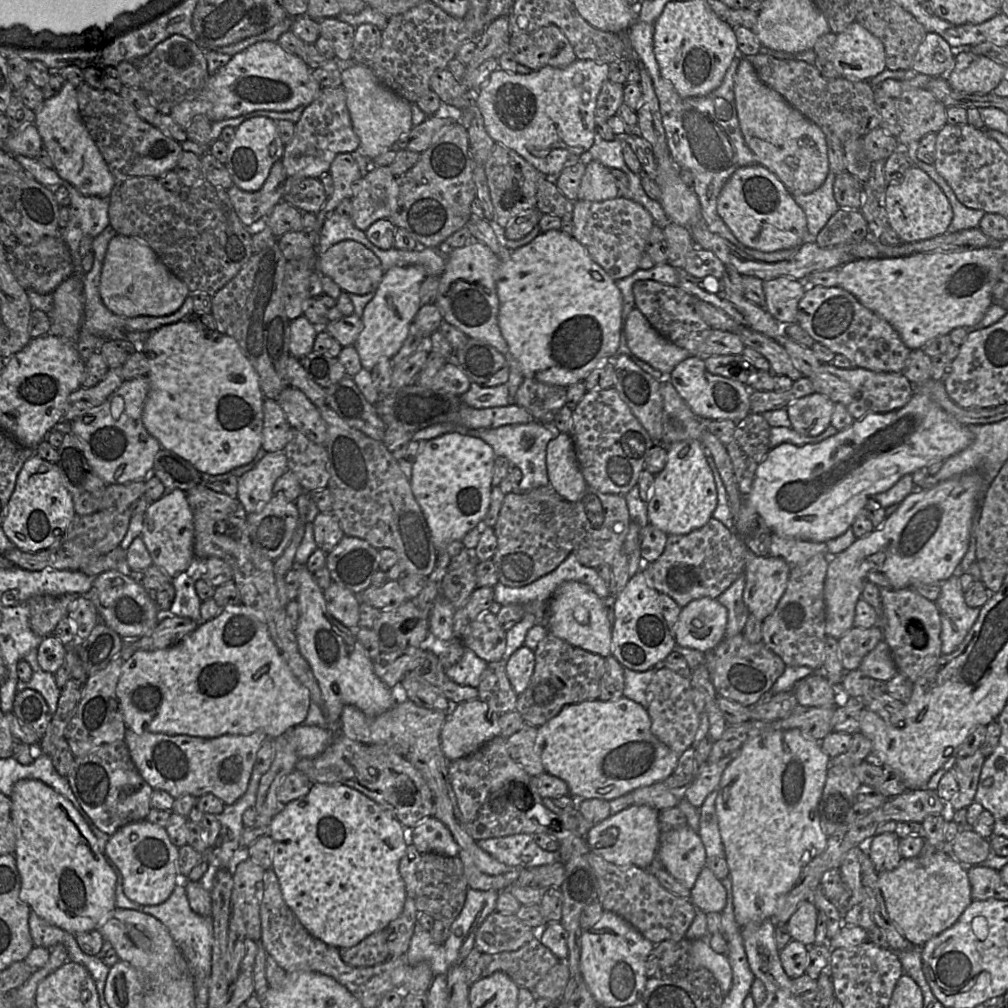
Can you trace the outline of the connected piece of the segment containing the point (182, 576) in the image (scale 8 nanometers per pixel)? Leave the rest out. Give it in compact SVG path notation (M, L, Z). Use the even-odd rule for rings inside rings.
M181 572L171 579L175 589L175 598L169 608L169 613L177 617L187 617L201 623L200 604L201 600L195 590L195 581L186 572Z

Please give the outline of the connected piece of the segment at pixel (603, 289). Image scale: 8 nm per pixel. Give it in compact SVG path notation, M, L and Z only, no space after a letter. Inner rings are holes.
M471 216L464 226L475 240L487 245L499 258L496 293L499 299L498 325L511 355L518 361L524 378L568 387L618 352L623 297L613 280L573 236L561 230L540 233L530 243L515 250L502 246L486 219Z

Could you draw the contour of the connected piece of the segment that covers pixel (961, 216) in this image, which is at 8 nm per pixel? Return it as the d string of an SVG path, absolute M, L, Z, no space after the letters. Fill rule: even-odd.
M914 156L914 165L925 171L942 189L950 201L953 209L953 220L947 233L956 233L961 230L979 227L981 219L986 212L982 210L971 209L963 205L957 198L955 192L947 181L937 172L934 165L926 164Z

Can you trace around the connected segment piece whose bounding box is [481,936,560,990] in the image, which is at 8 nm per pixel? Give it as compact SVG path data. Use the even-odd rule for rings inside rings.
M537 936L516 951L505 951L496 954L481 954L481 976L487 977L496 971L506 973L519 987L533 989L536 984L559 963L560 960L544 946Z

